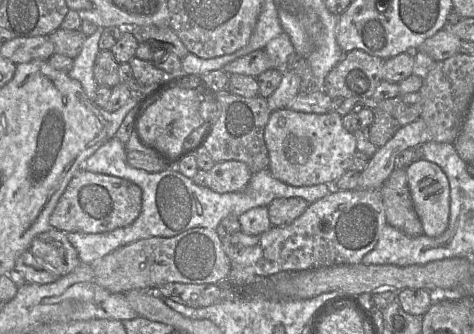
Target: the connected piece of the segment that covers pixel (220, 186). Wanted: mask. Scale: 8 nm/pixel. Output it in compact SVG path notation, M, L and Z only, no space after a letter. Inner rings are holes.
M218 162L208 171L207 187L217 193L241 192L249 184L251 176L252 173L244 162Z

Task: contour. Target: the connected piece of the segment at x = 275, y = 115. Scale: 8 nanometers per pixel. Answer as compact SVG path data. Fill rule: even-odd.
M285 107L274 110L264 129L264 141L271 174L296 187L333 184L349 169L349 161L357 151L354 135L344 128L342 117L334 111L316 114Z

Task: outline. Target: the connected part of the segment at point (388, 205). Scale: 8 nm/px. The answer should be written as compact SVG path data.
M394 169L381 188L381 197L388 225L415 237L424 234L415 212L405 169Z

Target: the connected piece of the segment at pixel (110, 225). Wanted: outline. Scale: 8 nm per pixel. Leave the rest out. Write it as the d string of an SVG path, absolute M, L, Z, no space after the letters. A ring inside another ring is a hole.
M80 169L60 197L49 223L69 232L104 233L130 225L142 208L142 190L135 183L105 174Z

